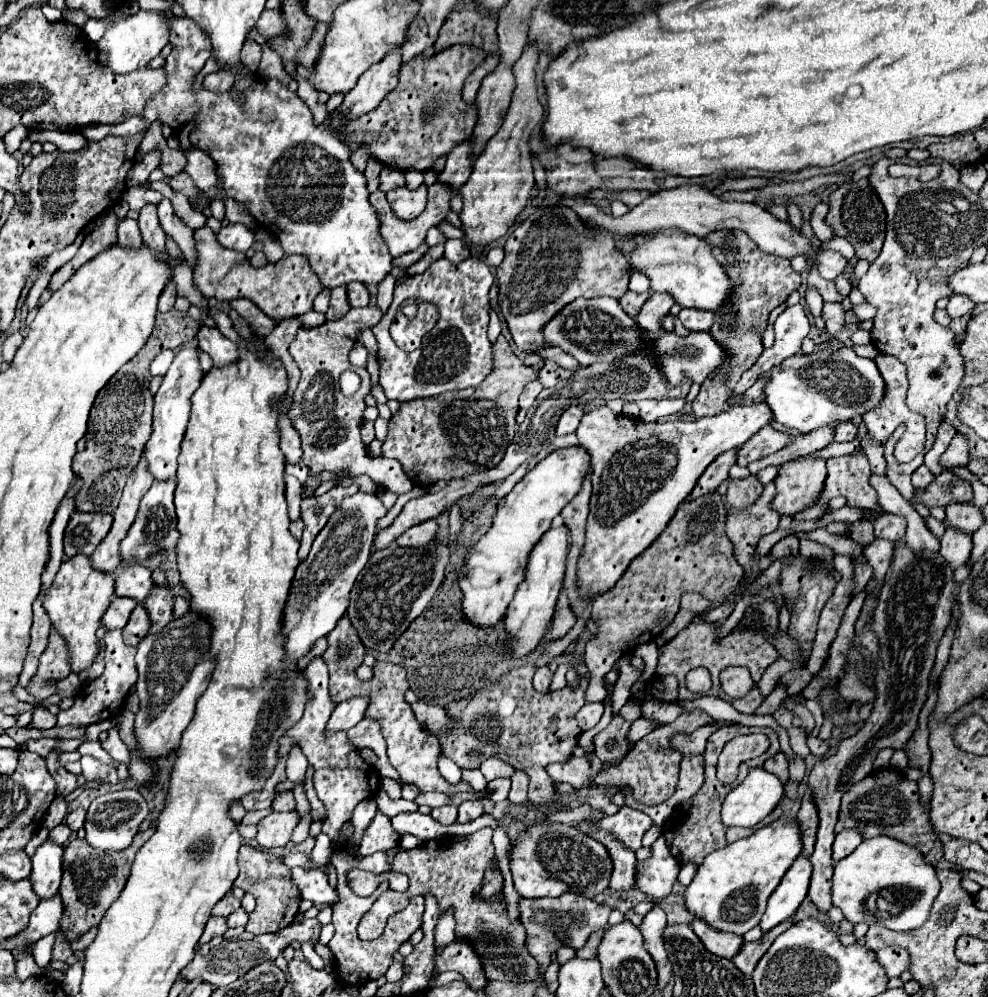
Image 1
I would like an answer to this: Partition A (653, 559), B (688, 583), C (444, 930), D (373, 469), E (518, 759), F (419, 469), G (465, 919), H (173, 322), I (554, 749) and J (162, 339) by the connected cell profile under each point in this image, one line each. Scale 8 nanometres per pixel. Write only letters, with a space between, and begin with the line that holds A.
A B
C
D
E I
F
G
H J

